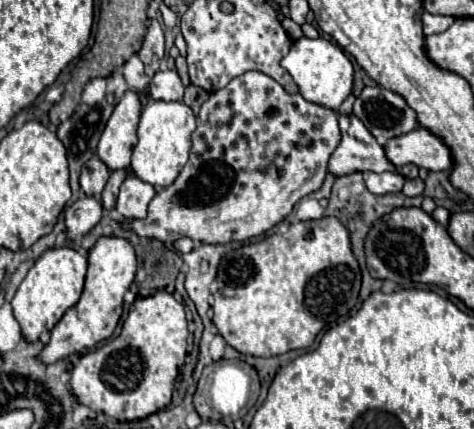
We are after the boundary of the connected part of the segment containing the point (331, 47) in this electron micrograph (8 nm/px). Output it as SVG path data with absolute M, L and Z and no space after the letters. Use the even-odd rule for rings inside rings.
M301 37L293 43L291 51L281 59L281 65L289 71L293 81L299 85L301 95L307 101L327 105L329 109L337 109L351 93L353 87L353 63L343 53L343 49L327 39L309 39Z

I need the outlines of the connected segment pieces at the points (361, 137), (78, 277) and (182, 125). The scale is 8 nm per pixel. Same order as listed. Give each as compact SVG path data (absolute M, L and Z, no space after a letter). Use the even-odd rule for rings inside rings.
M339 117L339 129L341 129L341 143L333 151L329 159L329 173L335 177L351 175L355 171L397 171L383 153L383 147L367 133L365 125L355 117Z
M71 247L47 249L33 263L33 267L29 269L27 277L23 279L11 301L15 319L19 321L23 337L27 341L37 341L43 331L51 331L55 323L63 317L63 313L79 301L85 281L85 269L87 269L87 257L83 257L79 251Z
M155 101L147 105L141 113L141 121L137 129L139 141L133 147L133 157L131 157L133 173L157 189L171 185L189 159L193 131L195 131L195 115L181 101L175 103Z

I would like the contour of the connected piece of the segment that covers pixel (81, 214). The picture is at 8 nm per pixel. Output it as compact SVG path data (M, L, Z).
M83 195L65 211L65 225L69 239L81 239L87 235L103 217L103 205L99 199Z

